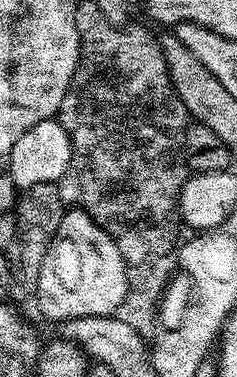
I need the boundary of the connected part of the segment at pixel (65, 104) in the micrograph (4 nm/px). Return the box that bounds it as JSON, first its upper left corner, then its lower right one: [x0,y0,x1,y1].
[59,55,191,268]

